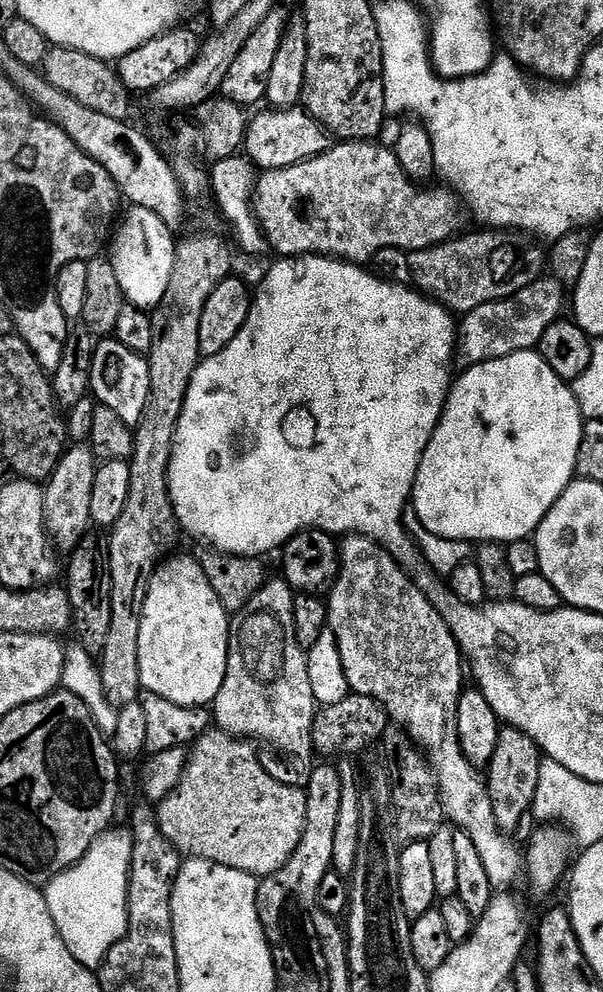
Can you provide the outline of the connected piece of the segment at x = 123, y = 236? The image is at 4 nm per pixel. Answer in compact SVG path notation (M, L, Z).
M133 207L131 211L128 217L123 217L124 225L122 220L111 237L110 259L114 274L118 274L118 283L124 291L125 301L131 307L133 304L136 308L155 310L162 302L174 274L178 240L172 237L175 236L173 229L167 228L158 214L138 207Z

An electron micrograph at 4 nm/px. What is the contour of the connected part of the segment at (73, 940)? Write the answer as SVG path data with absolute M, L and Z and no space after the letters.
M105 834L95 840L88 853L75 866L51 880L43 889L46 902L50 906L50 914L54 918L54 926L58 926L62 942L66 942L70 954L74 954L74 958L78 958L82 966L93 970L99 969L109 950L119 940L123 940L128 932L128 875L132 865L132 837L128 834L112 835Z

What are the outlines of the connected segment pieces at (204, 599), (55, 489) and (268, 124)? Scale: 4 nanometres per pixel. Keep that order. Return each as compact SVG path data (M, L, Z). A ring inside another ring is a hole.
M195 555L175 556L156 569L142 602L141 608L144 609L140 612L140 629L134 632L138 642L140 686L143 691L153 692L180 707L204 708L215 701L226 678L230 616L224 611L222 602L218 602L218 594L214 594L214 586L210 586L210 578L206 578L199 559Z
M69 447L60 459L60 464L46 481L44 488L44 526L48 530L49 541L64 554L71 553L80 544L82 537L88 535L92 519L90 518L90 494L94 491L94 478L98 461L91 447Z
M303 107L266 110L251 122L247 134L245 131L242 144L245 157L259 171L288 169L290 166L301 164L302 161L312 160L319 156L321 151L328 150L330 144L324 140L326 138L322 135L320 125Z

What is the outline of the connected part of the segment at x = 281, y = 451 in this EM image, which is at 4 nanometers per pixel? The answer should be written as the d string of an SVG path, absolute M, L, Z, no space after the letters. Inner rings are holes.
M298 256L295 258L280 258L277 261L277 264L265 274L264 281L260 284L260 289L255 289L248 321L246 322L246 326L242 326L238 338L234 338L234 342L230 342L230 346L226 346L226 350L220 352L217 356L201 359L195 374L192 375L190 390L186 390L186 402L182 406L182 414L178 418L178 426L172 439L172 457L170 458L170 466L168 467L168 494L172 499L172 509L176 515L177 525L183 531L185 528L194 539L205 540L208 543L205 545L211 546L215 551L227 552L230 556L250 556L253 558L267 557L267 552L272 552L275 548L276 551L283 549L284 545L293 536L309 530L328 532L334 538L364 536L367 540L381 544L400 563L400 567L411 576L412 581L418 587L427 589L428 580L438 574L428 565L424 555L420 553L420 545L409 536L407 528L404 527L404 514L412 498L412 487L416 481L418 466L426 454L426 446L430 446L430 438L434 434L434 430L440 425L440 419L442 418L444 407L448 401L448 390L454 383L454 357L456 354L456 334L458 331L457 321L454 319L453 313L449 312L447 308L443 308L436 301L429 300L426 296L421 296L419 292L413 290L411 287L408 287L409 289L399 288L396 284L387 284L386 281L379 280L378 277L364 272L368 270L365 270L359 264L349 264L331 256Z

